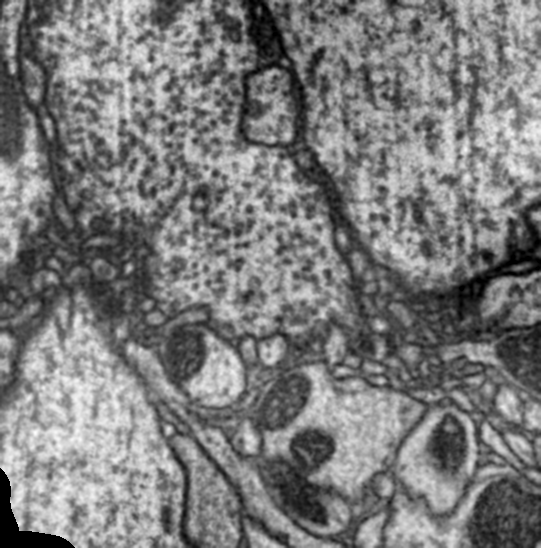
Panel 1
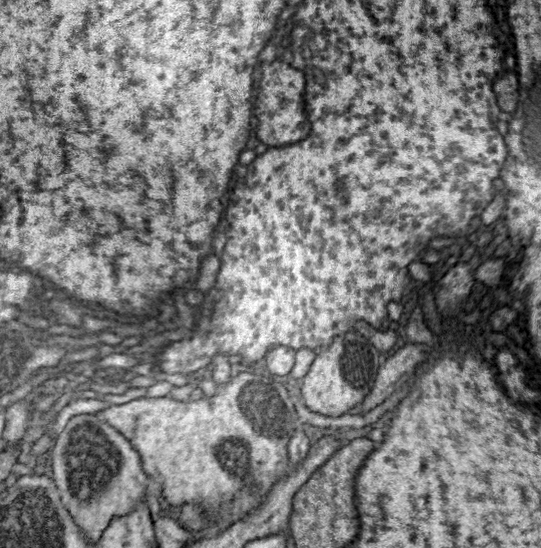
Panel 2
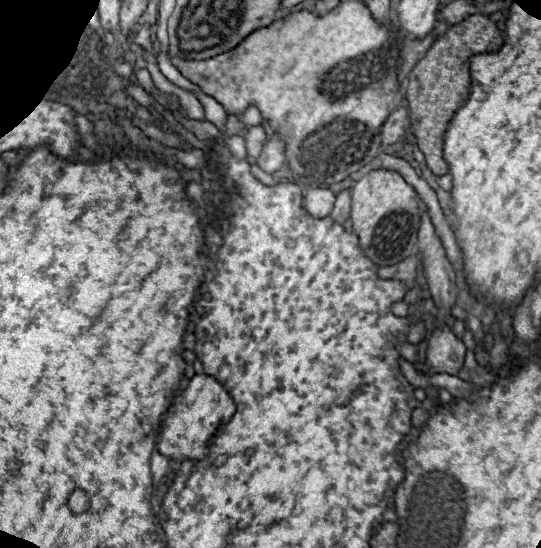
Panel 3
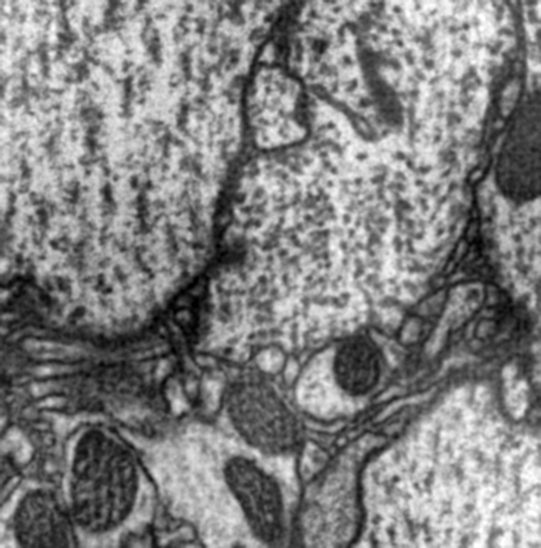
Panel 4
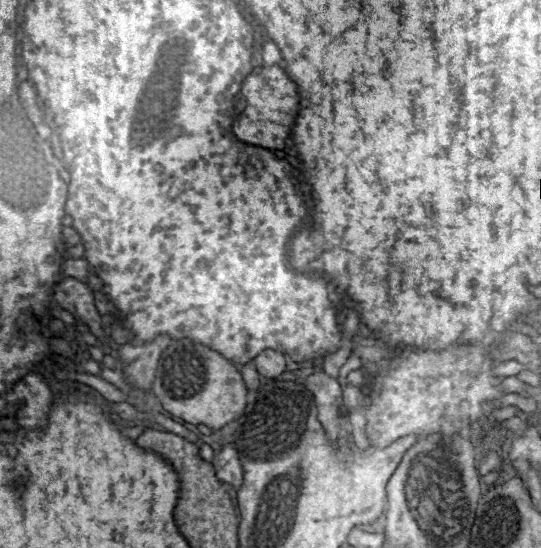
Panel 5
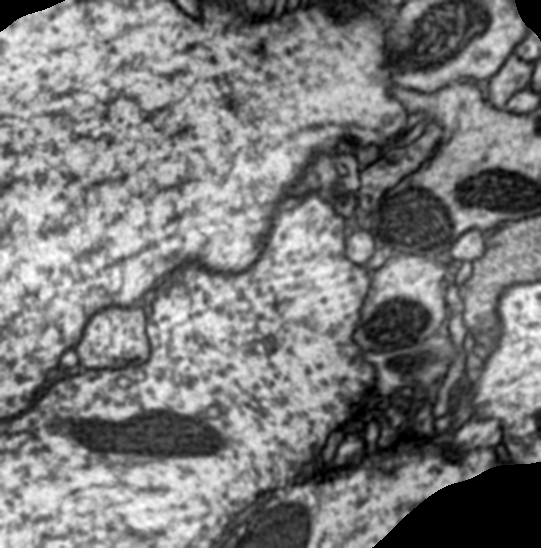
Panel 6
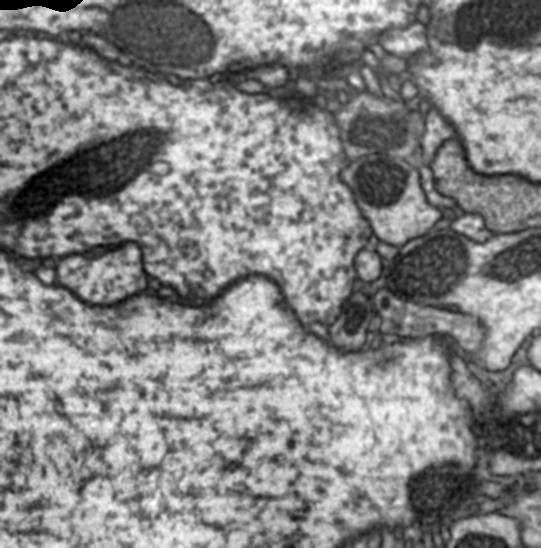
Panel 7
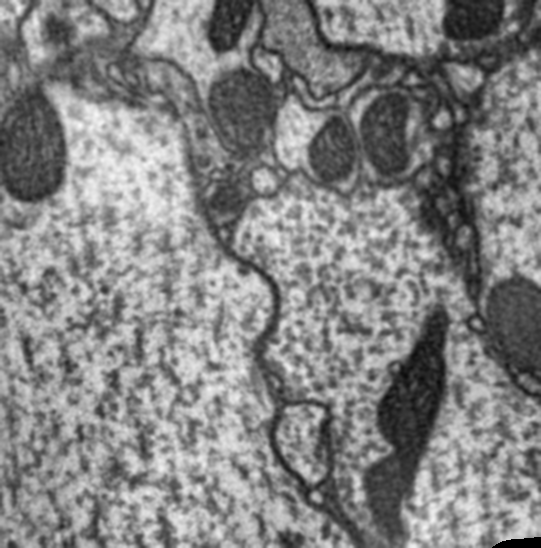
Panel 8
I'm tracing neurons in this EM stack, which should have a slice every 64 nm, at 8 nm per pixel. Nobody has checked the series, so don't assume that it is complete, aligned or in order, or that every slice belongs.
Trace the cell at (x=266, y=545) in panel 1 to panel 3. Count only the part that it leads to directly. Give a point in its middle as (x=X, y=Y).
(x=415, y=11)

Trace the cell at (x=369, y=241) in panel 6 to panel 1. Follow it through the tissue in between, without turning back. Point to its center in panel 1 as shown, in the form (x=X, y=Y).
(x=273, y=350)

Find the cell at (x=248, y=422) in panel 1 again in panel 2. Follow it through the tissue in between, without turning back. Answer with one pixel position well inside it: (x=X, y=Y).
(x=297, y=447)

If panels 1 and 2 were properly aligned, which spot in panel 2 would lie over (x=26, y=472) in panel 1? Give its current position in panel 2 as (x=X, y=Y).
(x=539, y=476)

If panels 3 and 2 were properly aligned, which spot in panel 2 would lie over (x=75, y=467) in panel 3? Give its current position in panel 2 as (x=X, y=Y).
(x=196, y=6)

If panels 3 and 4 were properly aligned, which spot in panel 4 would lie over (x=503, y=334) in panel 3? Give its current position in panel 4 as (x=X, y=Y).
(x=505, y=342)

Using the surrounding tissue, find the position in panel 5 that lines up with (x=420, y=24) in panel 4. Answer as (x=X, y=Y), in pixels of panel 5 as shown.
(x=120, y=24)

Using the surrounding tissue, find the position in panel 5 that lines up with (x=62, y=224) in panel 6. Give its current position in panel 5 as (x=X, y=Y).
(x=384, y=93)

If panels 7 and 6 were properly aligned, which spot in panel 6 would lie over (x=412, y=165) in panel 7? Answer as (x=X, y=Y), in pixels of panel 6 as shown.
(x=447, y=319)

